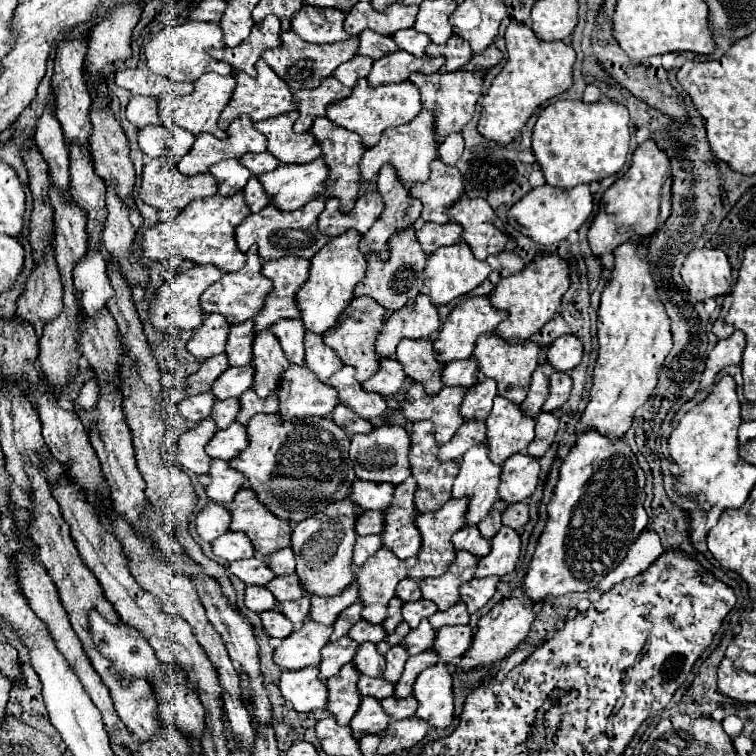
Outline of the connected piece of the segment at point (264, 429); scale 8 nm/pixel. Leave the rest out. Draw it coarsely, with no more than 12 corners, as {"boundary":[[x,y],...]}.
{"boundary":[[257,414],[207,454],[297,524],[351,492],[331,418]]}

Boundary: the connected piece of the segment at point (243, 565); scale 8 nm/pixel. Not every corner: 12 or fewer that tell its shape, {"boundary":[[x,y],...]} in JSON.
{"boundary":[[265,556],[229,564],[245,584],[265,586],[275,578]]}

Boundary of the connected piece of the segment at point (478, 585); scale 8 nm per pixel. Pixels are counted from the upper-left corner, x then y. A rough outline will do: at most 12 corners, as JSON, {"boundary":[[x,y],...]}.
{"boundary":[[499,576],[463,584],[461,600],[471,614],[497,590]]}

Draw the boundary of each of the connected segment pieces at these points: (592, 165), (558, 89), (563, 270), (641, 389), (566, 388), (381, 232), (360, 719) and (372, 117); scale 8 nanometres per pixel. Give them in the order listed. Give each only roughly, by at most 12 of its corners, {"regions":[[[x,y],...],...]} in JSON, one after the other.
{"regions":[[[555,100],[533,128],[547,184],[619,172],[629,112]],[[507,26],[479,132],[501,144],[573,86],[577,54]],[[537,254],[501,278],[491,304],[509,342],[531,338],[559,310],[569,264]],[[643,244],[613,252],[577,432],[631,428],[673,348]],[[567,372],[549,374],[551,392],[545,412],[561,408],[569,400],[573,378]],[[391,164],[379,170],[383,216],[361,238],[363,254],[389,256],[387,240],[411,226],[421,202]],[[363,696],[353,736],[381,734],[391,716],[373,696]],[[359,78],[353,94],[327,116],[357,132],[371,148],[385,128],[411,122],[419,88],[405,80],[371,88]]]}

